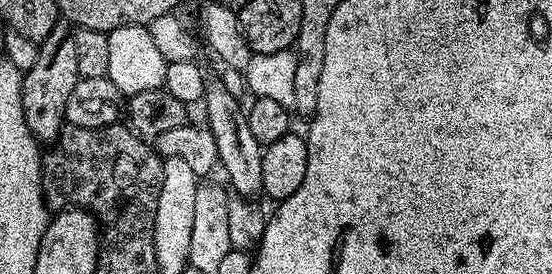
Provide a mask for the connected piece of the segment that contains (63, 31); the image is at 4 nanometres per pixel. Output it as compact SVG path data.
M59 20L48 32L46 39L37 47L38 55L32 68L22 76L22 107L24 120L39 143L50 144L57 139L67 125L65 105L80 75L76 64L75 27L65 20Z

